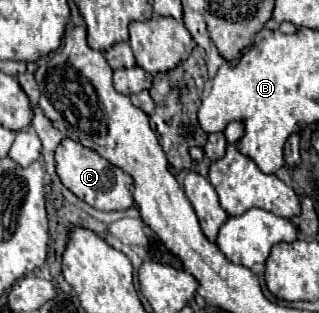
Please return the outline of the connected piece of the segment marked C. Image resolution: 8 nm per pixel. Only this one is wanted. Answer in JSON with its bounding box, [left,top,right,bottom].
[56,139,134,211]

